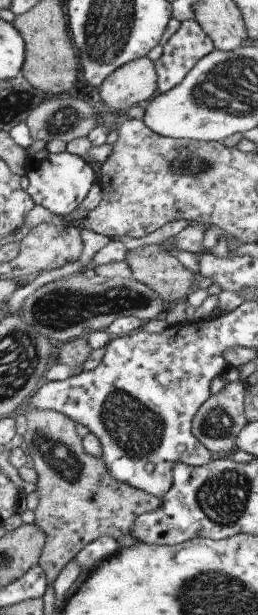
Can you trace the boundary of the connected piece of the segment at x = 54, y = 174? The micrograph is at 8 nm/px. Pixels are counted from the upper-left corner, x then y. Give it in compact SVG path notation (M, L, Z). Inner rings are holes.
M47 148L38 150L33 156L26 156L26 171L29 185L28 194L36 203L57 216L67 216L79 208L79 204L87 198L95 182L95 172L87 161L80 156L70 154L66 150L62 153L51 153Z

